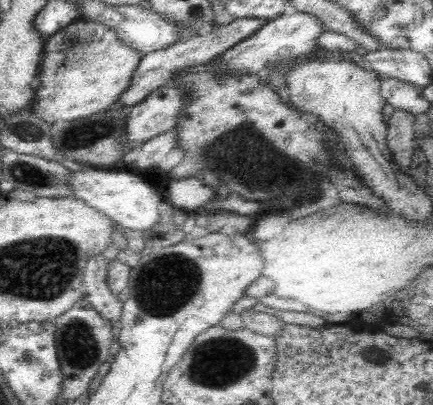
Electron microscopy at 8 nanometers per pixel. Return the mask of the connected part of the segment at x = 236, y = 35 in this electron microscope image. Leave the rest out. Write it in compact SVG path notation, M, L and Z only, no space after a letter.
M242 18L242 19L223 19L211 31L205 32L203 35L195 35L187 40L177 40L161 50L142 54L142 58L137 64L131 76L129 86L119 94L117 103L126 108L133 108L139 104L148 94L151 94L156 88L165 85L169 80L169 76L177 70L177 68L187 68L190 65L207 64L211 60L219 58L226 50L232 46L239 44L239 41L245 40L251 33L257 32L265 23L271 20L266 18Z

